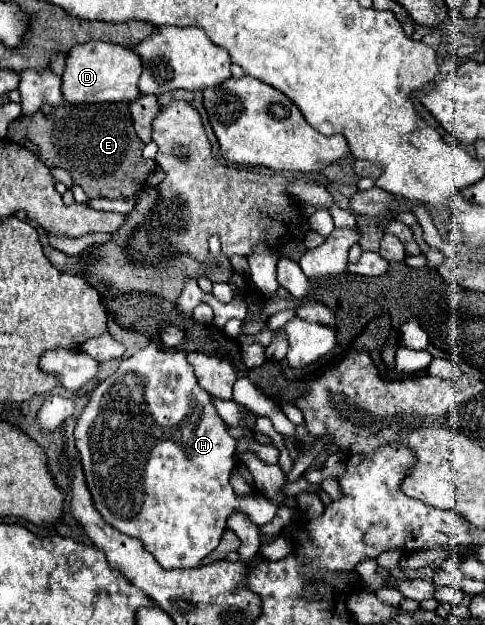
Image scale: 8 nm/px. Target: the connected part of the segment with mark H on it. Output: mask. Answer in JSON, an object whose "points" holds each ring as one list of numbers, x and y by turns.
{"points":[[167,327,161,331,161,341,169,347,167,351,159,343,151,341,147,347,121,361,117,373,101,381,91,391,91,401,75,427,75,445,81,455,81,465,95,509,107,523,111,523,113,529,141,539,143,547,163,569,199,567,201,561,219,545,225,521,233,509,243,511,257,527,273,521,279,509,257,491,243,499,235,497,233,487,229,485,229,475,235,467,231,459,235,439,227,433,223,419,215,413,209,395,199,387,197,377,185,359,187,353,171,349,177,347,183,337,183,329]]}

